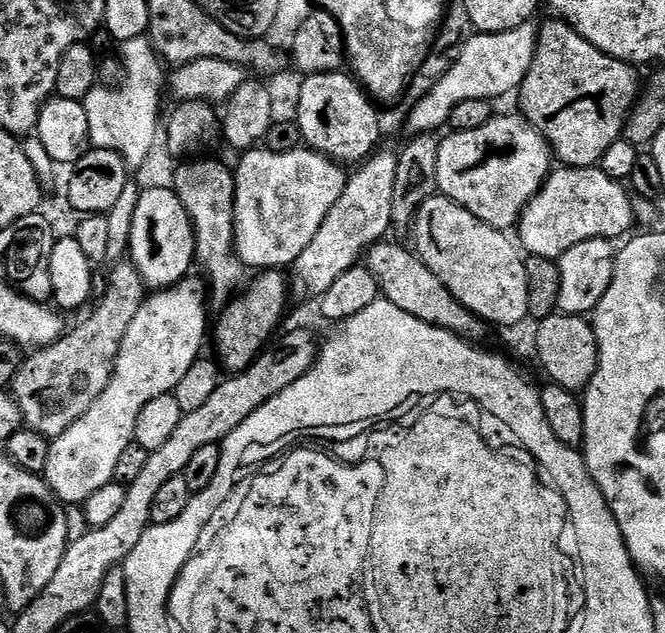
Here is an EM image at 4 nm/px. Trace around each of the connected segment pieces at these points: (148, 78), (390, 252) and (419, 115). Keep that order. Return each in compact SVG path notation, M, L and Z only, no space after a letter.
M147 35L123 41L119 48L120 60L124 63L124 85L121 88L92 88L82 103L86 119L90 121L92 147L114 150L126 161L129 169L136 170L146 161L154 143L157 121L162 116L160 79L163 78L165 69Z
M383 240L378 244L373 244L366 254L366 266L374 274L376 281L379 282L381 295L383 299L389 300L398 310L406 310L406 314L414 314L427 324L433 324L453 332L456 336L461 336L466 340L480 342L486 331L486 325L483 320L479 320L466 306L462 306L442 286L438 274L426 266L426 262L416 255L411 247L403 248L400 244L390 244L390 241Z
M534 20L523 23L522 26L515 27L510 31L473 33L473 36L463 45L459 60L420 96L422 98L412 110L409 109L406 116L407 129L410 128L413 135L432 134L438 131L436 129L443 125L445 127L451 121L453 108L462 101L469 101L472 98L495 101L510 92L515 93L533 64L538 36L539 23Z

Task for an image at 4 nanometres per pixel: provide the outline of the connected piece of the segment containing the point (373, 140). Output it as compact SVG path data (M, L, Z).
M343 71L305 75L294 119L300 125L300 135L309 149L321 152L330 160L355 165L377 151L376 143L382 140L382 135L378 126L377 105L351 75L344 75Z

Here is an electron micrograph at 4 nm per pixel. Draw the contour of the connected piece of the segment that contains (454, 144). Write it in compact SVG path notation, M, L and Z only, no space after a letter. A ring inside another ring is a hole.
M493 115L486 126L478 126L478 130L452 132L441 139L438 150L438 192L446 196L458 206L470 210L474 218L486 222L492 228L501 230L515 229L520 223L520 215L526 210L528 203L540 192L549 172L554 168L552 149L544 141L544 135L533 124L529 124L523 115Z

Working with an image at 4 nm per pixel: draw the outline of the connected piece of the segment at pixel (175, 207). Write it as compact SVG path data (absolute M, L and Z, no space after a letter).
M173 189L141 191L134 211L128 246L132 265L142 274L149 289L174 286L193 271L196 264L196 235L190 218Z

